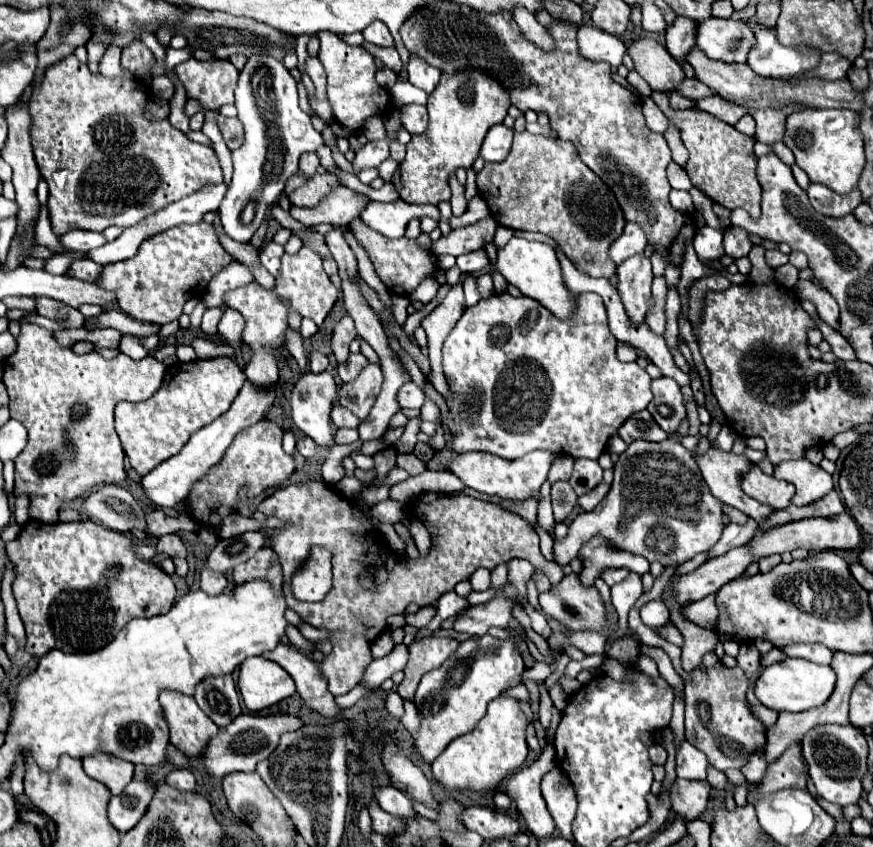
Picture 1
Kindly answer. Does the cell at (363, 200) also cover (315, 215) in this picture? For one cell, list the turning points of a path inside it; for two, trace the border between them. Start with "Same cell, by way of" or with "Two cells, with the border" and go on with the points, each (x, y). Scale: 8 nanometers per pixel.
Same cell, by way of (339, 207)

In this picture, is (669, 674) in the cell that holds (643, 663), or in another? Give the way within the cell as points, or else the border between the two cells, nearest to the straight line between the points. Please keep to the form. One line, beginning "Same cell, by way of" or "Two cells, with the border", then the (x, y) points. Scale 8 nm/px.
Two cells, with the border (641, 653), (645, 653), (646, 655), (649, 655), (652, 659), (655, 659), (660, 675)

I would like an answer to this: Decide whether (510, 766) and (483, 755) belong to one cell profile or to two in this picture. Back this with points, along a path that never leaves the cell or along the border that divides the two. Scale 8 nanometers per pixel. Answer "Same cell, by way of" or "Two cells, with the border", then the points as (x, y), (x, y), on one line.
Same cell, by way of (497, 761)

